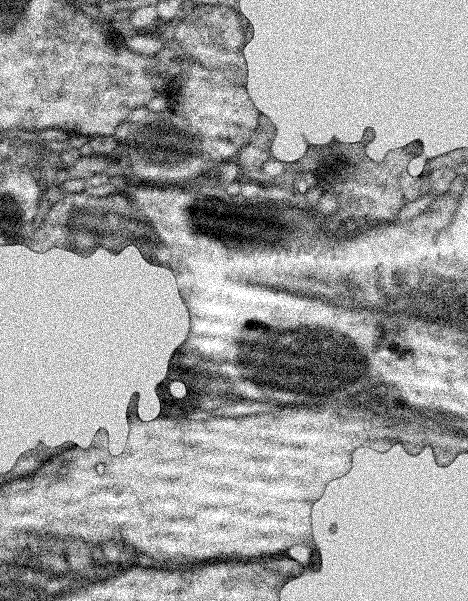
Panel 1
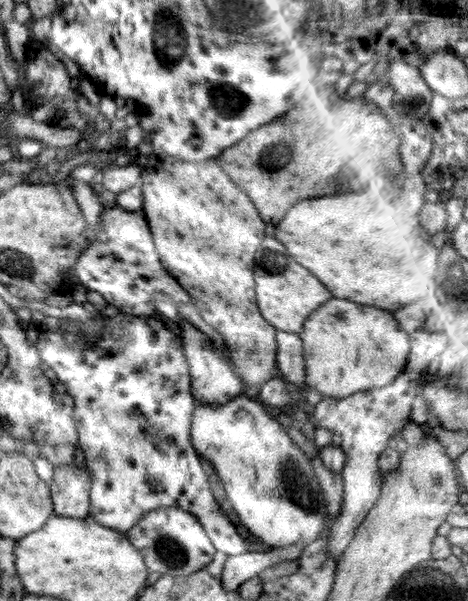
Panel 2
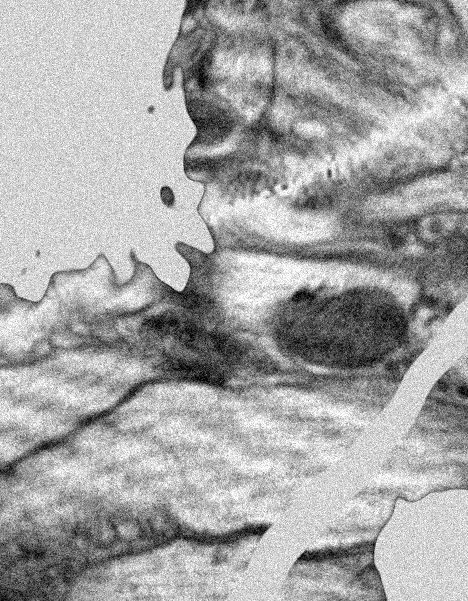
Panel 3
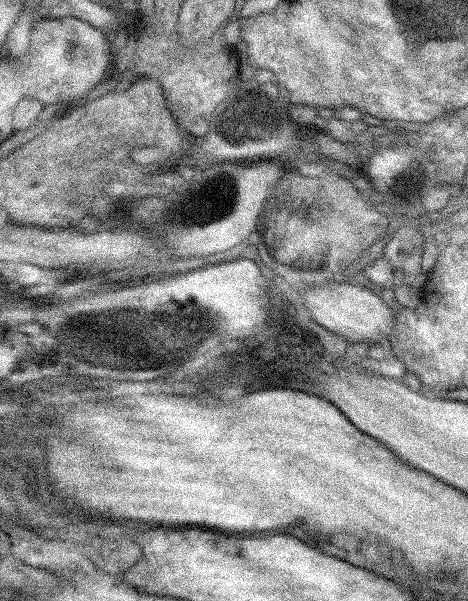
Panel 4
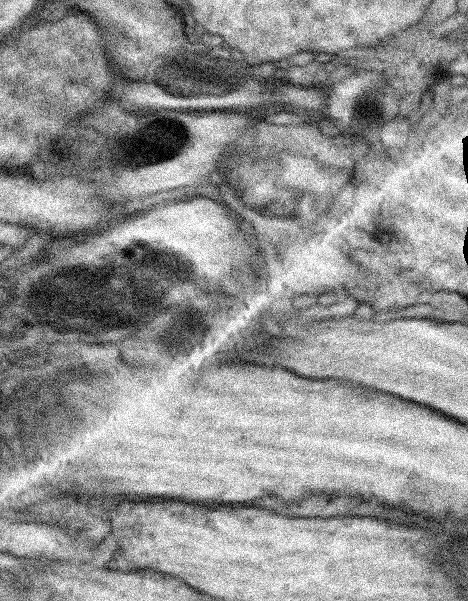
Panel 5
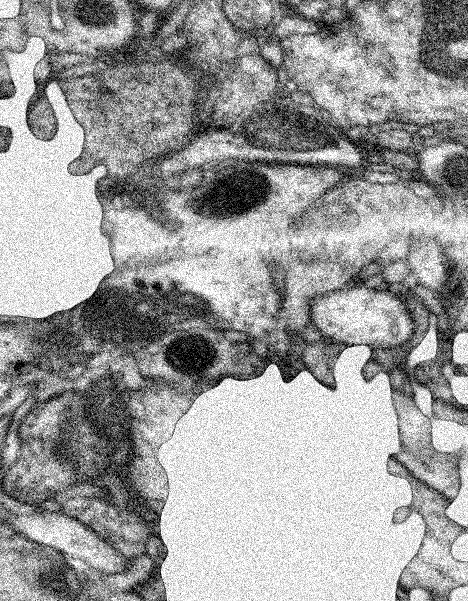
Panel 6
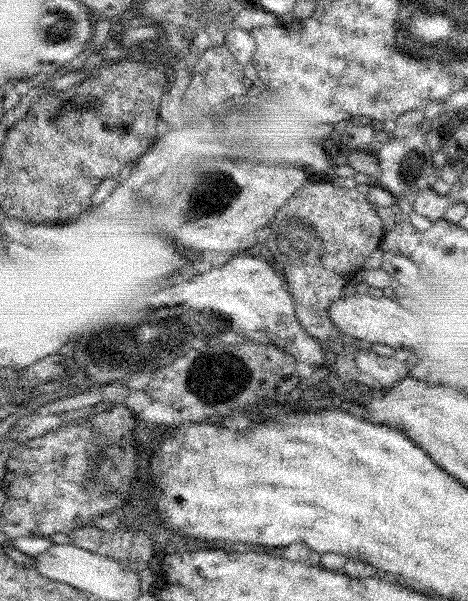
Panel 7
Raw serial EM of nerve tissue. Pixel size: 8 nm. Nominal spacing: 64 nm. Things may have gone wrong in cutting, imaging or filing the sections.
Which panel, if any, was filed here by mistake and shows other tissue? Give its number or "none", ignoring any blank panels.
2

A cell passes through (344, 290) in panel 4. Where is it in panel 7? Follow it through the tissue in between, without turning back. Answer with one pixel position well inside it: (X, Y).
(380, 321)

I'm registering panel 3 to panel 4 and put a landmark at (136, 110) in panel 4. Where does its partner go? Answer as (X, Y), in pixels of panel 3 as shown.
(305, 73)

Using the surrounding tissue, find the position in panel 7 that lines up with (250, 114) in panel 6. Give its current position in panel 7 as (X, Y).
(217, 109)

